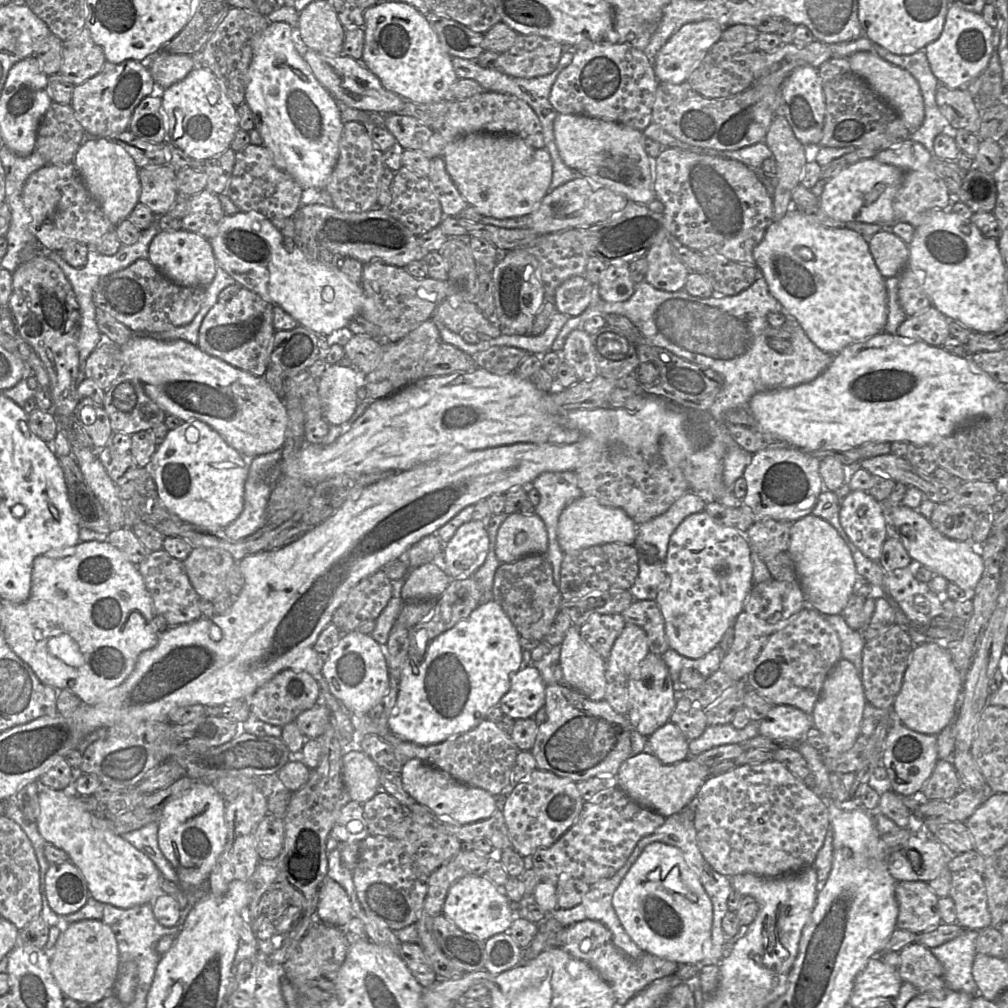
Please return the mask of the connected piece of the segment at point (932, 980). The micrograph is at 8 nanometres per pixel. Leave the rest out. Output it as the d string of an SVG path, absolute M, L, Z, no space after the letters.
M920 943L908 944L899 951L899 975L903 982L914 985L919 992L947 988L943 978L943 966L931 949Z

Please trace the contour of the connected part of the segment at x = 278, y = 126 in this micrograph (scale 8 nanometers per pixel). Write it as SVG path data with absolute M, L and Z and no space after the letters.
M271 22L266 29L261 33L261 35L255 40L254 54L249 65L247 74L247 86L245 92L245 103L250 107L254 116L254 125L261 135L264 146L266 146L274 156L275 163L279 168L289 173L299 185L307 191L304 193L302 198L302 205L315 202L313 200L314 193L313 190L323 190L332 173L336 162L339 157L339 142L341 139L341 134L343 131L344 122L341 118L341 113L336 103L336 99L318 82L315 78L313 72L311 71L308 63L303 59L303 57L297 51L294 42L291 38L291 26L286 22Z

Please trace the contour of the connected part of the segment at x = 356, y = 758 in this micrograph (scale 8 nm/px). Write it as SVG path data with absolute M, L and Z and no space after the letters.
M347 751L342 758L342 777L350 800L364 804L382 790L381 771L363 751Z

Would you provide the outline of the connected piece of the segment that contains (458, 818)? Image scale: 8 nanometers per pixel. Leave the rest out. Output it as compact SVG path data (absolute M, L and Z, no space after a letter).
M410 759L404 763L400 776L405 791L416 802L430 808L436 815L448 816L460 824L488 819L498 809L494 795L484 789L463 784L447 772L420 759Z

